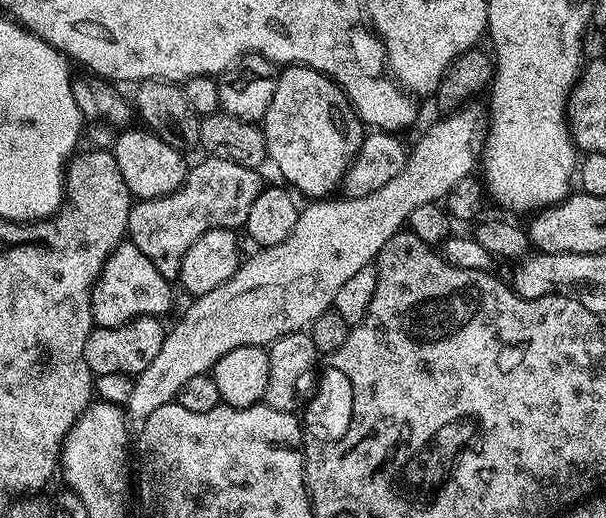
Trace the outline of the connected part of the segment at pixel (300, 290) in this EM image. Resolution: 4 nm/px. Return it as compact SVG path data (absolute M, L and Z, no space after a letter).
M459 109L454 113L446 114L445 119L437 119L425 131L425 136L418 141L414 147L411 147L411 154L405 163L405 168L399 173L399 177L393 177L387 185L383 185L383 189L377 189L375 193L367 193L367 197L326 197L318 201L309 201L300 208L297 220L295 221L295 229L291 229L291 233L287 237L287 241L279 241L279 245L271 245L270 247L262 247L254 250L254 255L244 260L241 266L237 268L236 273L227 281L223 281L223 285L219 285L215 289L211 289L211 293L203 293L196 296L192 300L193 304L185 311L185 316L178 321L175 327L168 328L165 340L163 341L163 349L159 349L159 354L155 356L155 361L151 361L151 365L147 365L147 369L143 369L143 373L139 373L132 380L133 388L131 389L130 399L127 404L127 415L130 420L144 421L147 417L151 417L151 413L155 413L155 409L159 409L163 405L174 402L176 400L179 389L183 389L183 385L187 385L187 381L191 381L191 377L199 377L200 375L212 372L213 367L219 361L219 357L223 357L223 353L231 353L231 349L239 349L240 347L264 347L268 348L270 343L276 341L279 337L283 337L287 333L295 333L296 331L304 331L313 324L320 314L330 310L335 301L335 293L339 293L339 288L354 273L359 273L359 269L370 266L376 260L377 255L383 249L383 245L387 245L387 241L391 241L391 237L396 235L408 224L411 215L411 209L419 209L419 205L427 205L444 200L452 187L459 185L459 181L463 181L463 177L474 174L473 162L476 161L477 155L479 159L479 151L473 148L473 142L477 139L477 127L473 123L469 123L469 115L465 109Z

